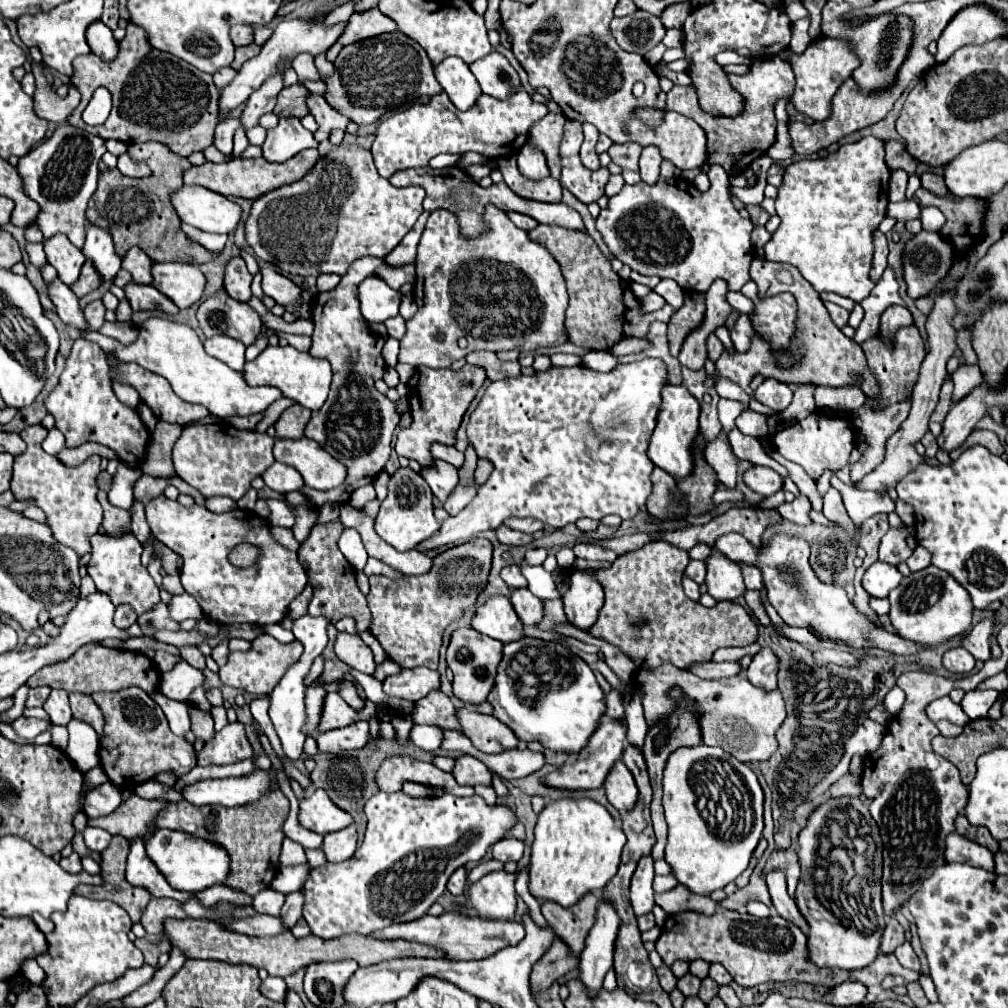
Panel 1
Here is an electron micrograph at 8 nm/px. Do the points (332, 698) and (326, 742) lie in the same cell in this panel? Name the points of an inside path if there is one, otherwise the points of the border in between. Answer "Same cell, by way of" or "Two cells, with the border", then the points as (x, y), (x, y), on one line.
Two cells, with the border (318, 733), (326, 732), (327, 730), (341, 729), (345, 726), (353, 725), (355, 722), (358, 722), (359, 720), (367, 721), (369, 723)

